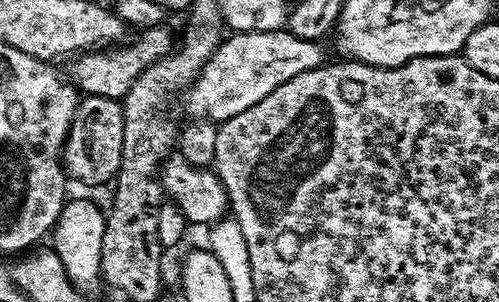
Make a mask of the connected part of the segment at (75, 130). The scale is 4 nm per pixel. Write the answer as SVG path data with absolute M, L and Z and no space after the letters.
M99 95L79 98L72 125L66 134L66 144L62 146L62 166L67 176L86 187L109 184L118 174L123 153L124 113L121 102Z

